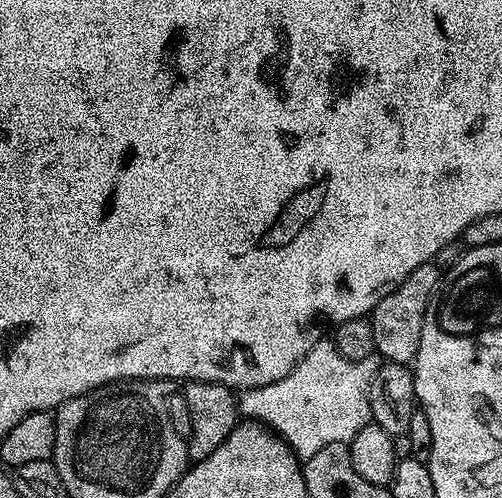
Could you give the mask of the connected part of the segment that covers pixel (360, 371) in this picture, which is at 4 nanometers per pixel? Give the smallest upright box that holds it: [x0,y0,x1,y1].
[239,338,381,460]

